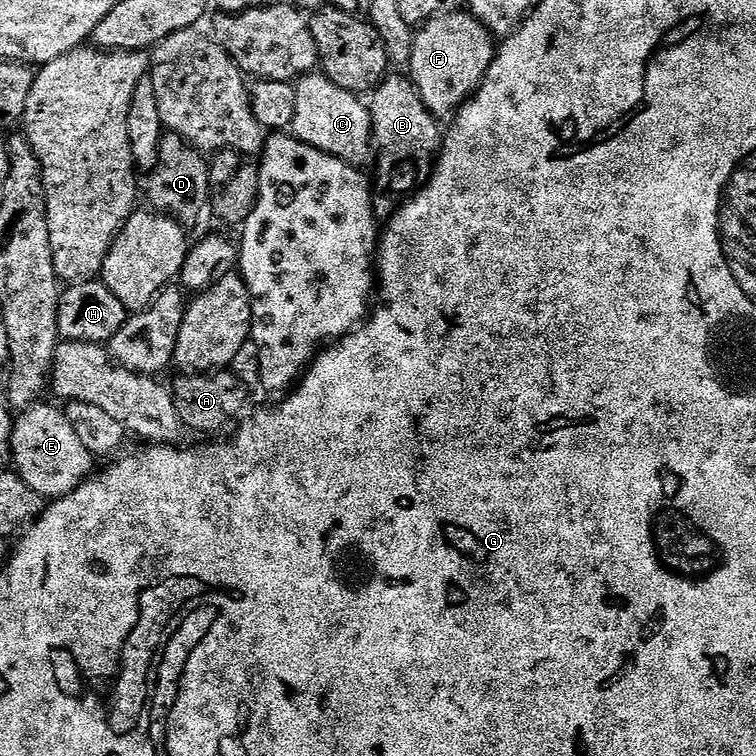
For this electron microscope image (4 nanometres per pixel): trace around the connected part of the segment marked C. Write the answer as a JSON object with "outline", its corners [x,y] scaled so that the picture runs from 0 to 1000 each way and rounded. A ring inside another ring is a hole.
{"outline":[[[423,93],[398,101],[390,107],[389,115],[392,135],[385,173],[393,185],[399,185],[431,204],[446,206],[459,217],[481,220],[487,210],[493,210],[492,146],[483,134],[481,138],[476,134],[480,131],[472,123],[459,122]]]}

